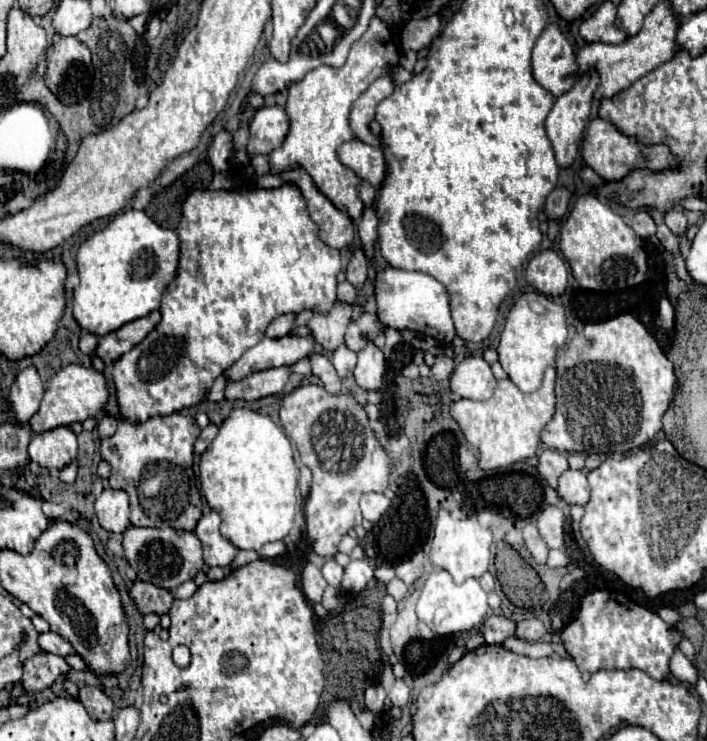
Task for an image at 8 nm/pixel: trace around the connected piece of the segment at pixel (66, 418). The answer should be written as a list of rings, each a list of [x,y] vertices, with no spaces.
[[[68,365],[64,369],[60,369],[48,383],[44,399],[42,399],[42,407],[40,411],[30,419],[30,427],[34,433],[42,433],[42,431],[50,431],[62,425],[70,425],[74,421],[86,421],[88,415],[96,417],[100,409],[106,407],[108,403],[108,381],[104,377],[102,371],[90,367],[82,367],[82,365]]]

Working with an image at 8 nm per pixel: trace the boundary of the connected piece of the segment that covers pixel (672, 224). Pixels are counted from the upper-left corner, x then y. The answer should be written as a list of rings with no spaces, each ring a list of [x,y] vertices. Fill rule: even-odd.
[[[670,209],[670,211],[666,213],[666,225],[668,225],[670,231],[674,231],[676,235],[682,235],[682,233],[686,231],[686,227],[688,227],[686,217],[684,217],[684,213],[682,213],[680,209]]]

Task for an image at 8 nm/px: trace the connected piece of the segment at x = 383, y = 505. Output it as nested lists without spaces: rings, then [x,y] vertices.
[[[366,493],[360,499],[362,515],[364,515],[364,519],[368,519],[372,523],[376,523],[386,513],[388,507],[390,507],[390,499],[382,493]]]

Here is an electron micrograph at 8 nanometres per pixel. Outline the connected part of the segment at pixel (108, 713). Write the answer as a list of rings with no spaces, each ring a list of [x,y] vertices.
[[[80,687],[78,699],[82,701],[92,719],[110,719],[114,713],[114,703],[102,689]]]

